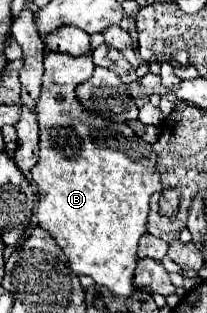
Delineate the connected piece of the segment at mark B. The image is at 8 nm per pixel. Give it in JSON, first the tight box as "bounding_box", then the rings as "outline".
{"bounding_box":[32,53,162,297],"outline":[[[44,53],[42,93],[36,105],[40,123],[40,157],[32,167],[32,181],[38,187],[38,225],[46,229],[64,249],[70,269],[76,275],[88,275],[96,285],[110,289],[118,297],[128,297],[134,291],[132,277],[138,263],[138,241],[148,233],[148,203],[150,195],[162,191],[160,173],[156,169],[156,151],[140,139],[126,123],[92,117],[76,101],[74,89],[90,79],[94,71],[92,53],[84,57],[66,57],[66,53]]]}

